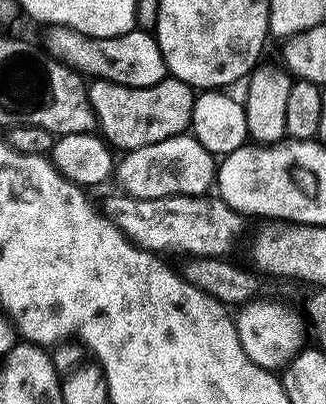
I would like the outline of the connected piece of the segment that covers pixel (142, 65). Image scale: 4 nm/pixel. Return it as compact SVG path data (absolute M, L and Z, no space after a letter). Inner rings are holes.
M52 24L46 32L46 51L84 77L117 82L130 88L148 88L168 79L168 68L163 61L156 37L150 31L126 32L117 38L93 38L72 28Z

